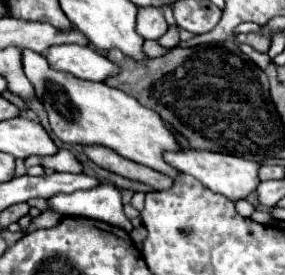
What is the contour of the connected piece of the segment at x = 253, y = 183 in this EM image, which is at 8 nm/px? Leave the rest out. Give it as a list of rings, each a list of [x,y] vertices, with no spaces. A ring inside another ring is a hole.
[[[184,148],[180,152],[166,152],[164,160],[170,166],[174,166],[176,170],[194,176],[198,182],[202,182],[212,192],[218,192],[234,202],[248,198],[256,190],[256,186],[260,184],[260,178],[258,178],[260,164],[240,158],[240,156],[234,156],[234,154],[218,154],[218,152],[202,152],[202,150]]]

